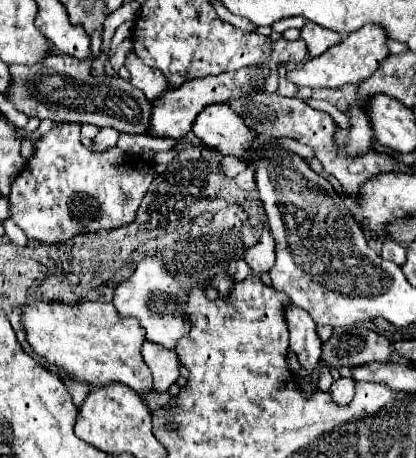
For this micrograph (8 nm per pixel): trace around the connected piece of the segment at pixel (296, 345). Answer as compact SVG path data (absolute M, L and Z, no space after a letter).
M288 303L284 309L284 319L290 331L290 349L298 355L298 361L304 369L312 371L322 353L322 341L316 333L316 323L310 313Z

